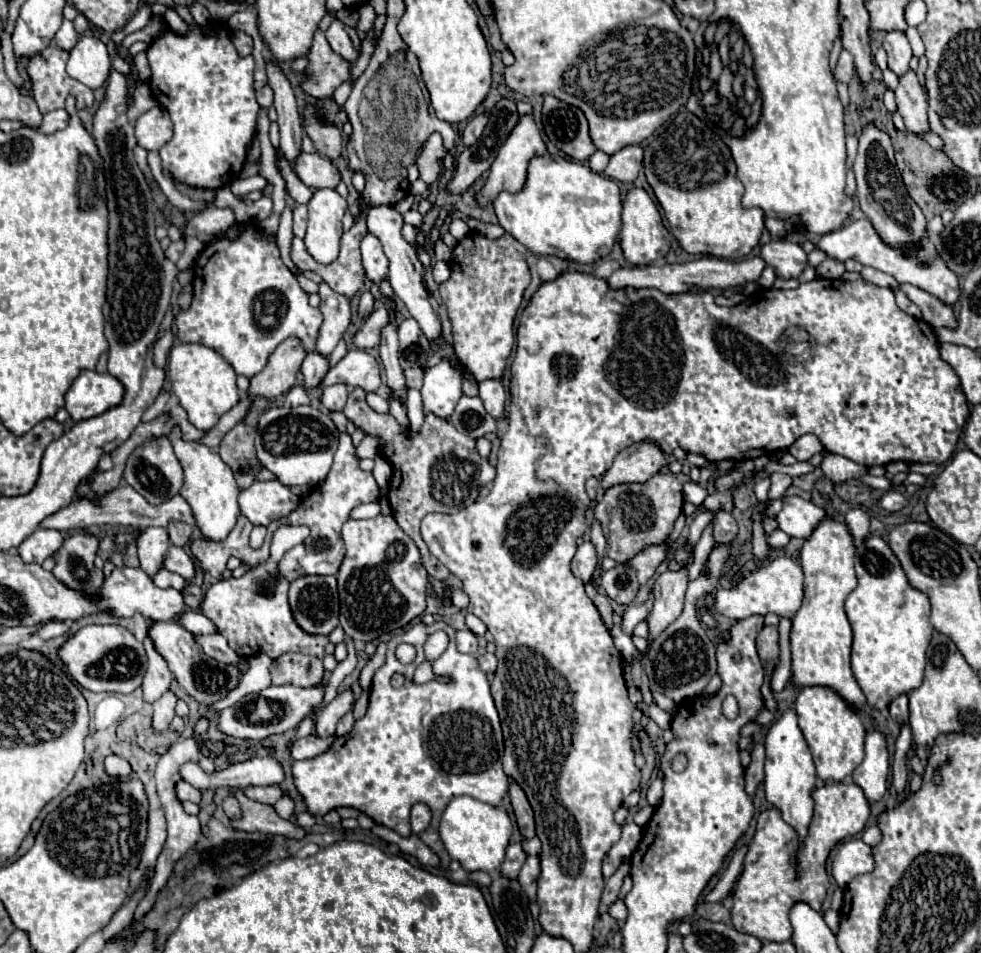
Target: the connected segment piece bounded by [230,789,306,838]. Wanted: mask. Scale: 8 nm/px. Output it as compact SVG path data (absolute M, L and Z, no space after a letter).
M236 789L234 794L242 816L232 820L232 828L236 830L244 830L244 832L264 832L264 834L288 834L290 838L302 838L306 832L294 824L290 824L288 820L282 820L276 810L268 804L250 800L248 796L244 796L241 789Z

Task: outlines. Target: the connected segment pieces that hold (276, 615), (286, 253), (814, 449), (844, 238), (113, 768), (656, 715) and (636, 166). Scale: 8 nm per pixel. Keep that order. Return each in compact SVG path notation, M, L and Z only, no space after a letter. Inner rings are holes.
M282 524L272 538L270 546L270 560L264 566L250 568L242 578L230 578L230 580L220 580L208 588L204 594L204 600L200 604L200 612L214 622L220 634L228 640L228 646L236 650L236 654L250 658L258 652L268 654L272 660L278 658L284 652L300 652L300 654L310 654L316 658L324 658L324 646L328 644L328 638L312 638L310 634L304 634L296 622L292 622L292 612L288 606L288 580L280 578L276 570L276 562L300 544L310 530L306 526L296 526L296 524Z
M286 196L286 210L282 212L282 218L280 218L276 242L278 242L280 254L282 254L282 262L290 268L290 272L302 274L302 270L290 258L290 246L292 246L292 238L294 238L294 234L292 234L292 206L294 206L294 200L290 196Z
M804 434L804 436L800 436L790 448L788 448L788 452L796 458L796 460L808 460L810 456L814 456L814 454L818 454L818 452L822 452L824 450L824 446L820 444L820 440L814 436L814 434Z
M862 218L862 220L856 220L836 232L830 232L830 234L824 234L818 242L820 250L824 250L830 258L836 258L840 262L848 260L848 258L854 258L858 260L860 264L864 266L872 266L876 270L882 270L886 274L892 274L898 282L908 282L908 284L914 284L922 290L926 290L928 294L940 298L944 304L956 304L958 298L960 298L960 286L958 286L958 278L956 274L946 266L946 262L940 258L940 254L936 252L936 246L934 242L930 240L930 234L924 234L920 238L920 242L916 242L916 246L910 246L908 250L902 250L902 248L894 248L890 244L886 244L878 232L874 230L872 222L868 218Z
M110 754L106 758L106 772L108 772L108 776L114 776L114 778L126 778L126 776L130 776L132 768L124 758Z
M641 701L637 704L636 708L641 710L643 713L647 713L647 715L650 716L661 729L670 729L672 716L659 708L656 704Z
M634 144L634 146L626 146L618 150L616 154L612 154L604 174L614 180L634 182L640 168L642 168L642 146Z

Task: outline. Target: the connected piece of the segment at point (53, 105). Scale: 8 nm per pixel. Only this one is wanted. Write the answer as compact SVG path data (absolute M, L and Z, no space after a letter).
M48 46L44 48L38 56L30 58L28 62L28 76L31 80L32 97L36 101L40 112L52 112L52 110L58 110L58 108L64 108L64 102L66 98L72 94L74 90L74 98L76 98L76 110L82 110L82 108L90 108L94 104L94 94L88 86L72 80L68 74L66 74L66 62L68 62L68 52L58 48L58 46Z

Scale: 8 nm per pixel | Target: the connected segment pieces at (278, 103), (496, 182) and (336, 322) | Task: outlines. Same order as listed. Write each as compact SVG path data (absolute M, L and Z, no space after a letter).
M266 60L268 72L268 86L274 90L274 108L278 112L278 126L280 126L280 150L292 164L292 158L300 154L302 142L302 120L298 114L298 104L290 86L290 80L282 72L276 60Z
M522 114L518 124L512 128L512 132L508 134L506 142L502 144L502 148L498 150L498 156L490 168L490 176L486 180L486 186L480 190L478 194L478 204L484 206L486 202L492 202L496 198L496 194L500 190L508 190L508 192L518 192L522 190L524 186L524 178L526 178L526 166L528 166L528 160L536 154L544 154L546 152L546 144L540 136L540 130L534 122L534 116L532 114Z
M325 282L319 285L320 312L324 314L324 322L320 328L320 338L316 342L316 350L324 356L330 356L346 328L350 326L352 306L350 298L334 292Z

